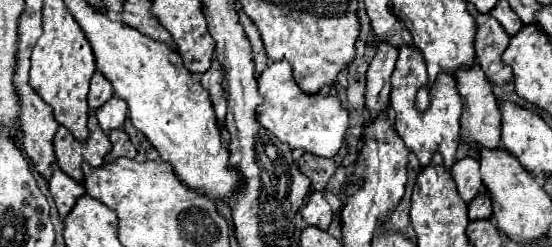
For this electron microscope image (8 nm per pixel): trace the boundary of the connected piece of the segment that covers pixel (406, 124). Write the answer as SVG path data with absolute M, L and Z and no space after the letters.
M404 45L400 47L400 55L392 73L392 93L390 103L396 111L396 133L404 141L404 145L420 159L420 165L428 165L434 151L440 151L444 157L444 165L450 169L454 165L456 147L460 143L460 113L462 113L462 101L456 89L456 79L448 77L448 73L440 73L436 81L430 85L430 107L426 111L416 109L416 93L420 87L430 85L424 59L420 57L420 51L416 45Z

